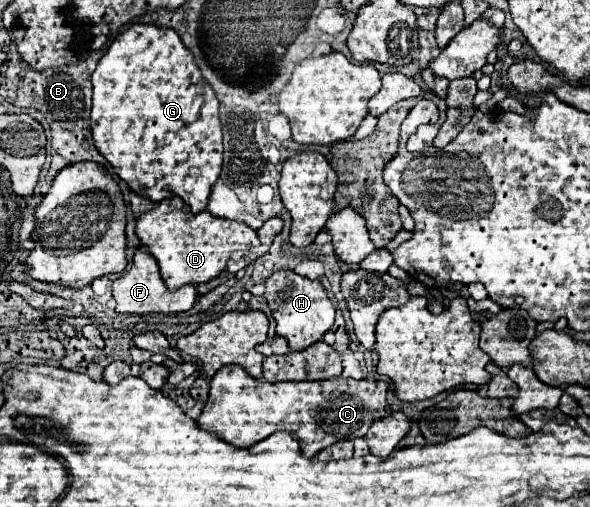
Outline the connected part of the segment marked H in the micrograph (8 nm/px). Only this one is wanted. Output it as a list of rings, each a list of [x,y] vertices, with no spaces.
[[[277,270],[265,280],[267,292],[263,298],[271,308],[271,316],[277,322],[277,334],[289,340],[291,350],[305,350],[313,342],[321,340],[323,334],[333,326],[335,308],[319,280],[303,278],[291,270]]]

